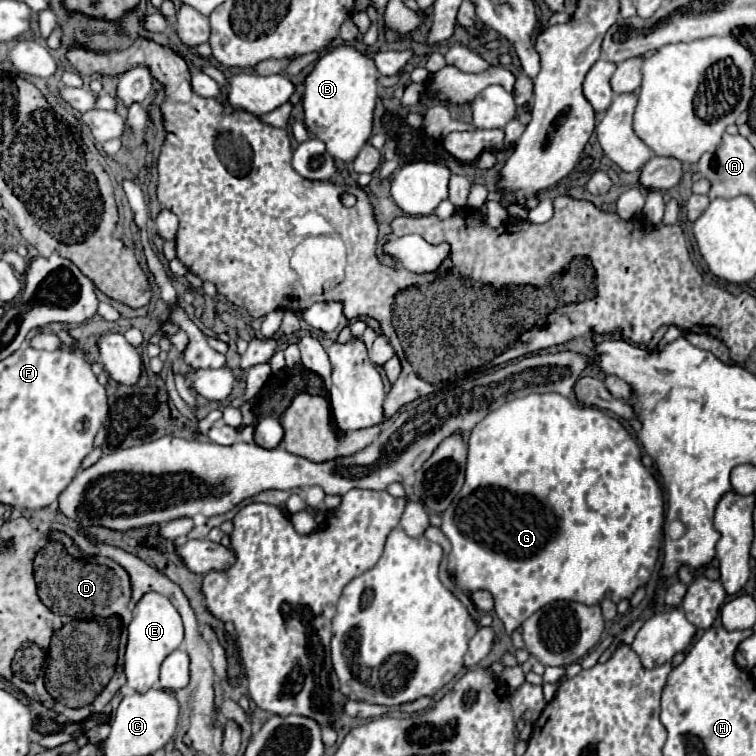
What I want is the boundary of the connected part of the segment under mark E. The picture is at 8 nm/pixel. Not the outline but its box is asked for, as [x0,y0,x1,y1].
[125,592,183,692]

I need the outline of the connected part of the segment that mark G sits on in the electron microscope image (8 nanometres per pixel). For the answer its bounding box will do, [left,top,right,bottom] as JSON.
[441,392,665,634]

